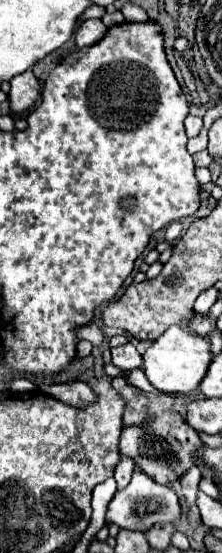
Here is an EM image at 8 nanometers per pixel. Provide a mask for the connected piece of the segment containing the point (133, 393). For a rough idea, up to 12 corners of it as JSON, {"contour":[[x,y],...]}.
{"contour":[[123,376],[113,380],[125,400],[123,424],[141,424],[149,418],[147,398],[129,386]]}

